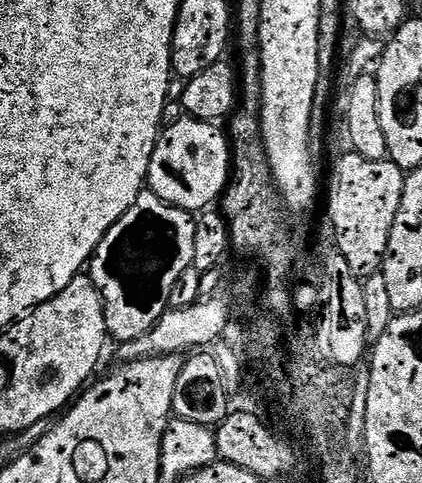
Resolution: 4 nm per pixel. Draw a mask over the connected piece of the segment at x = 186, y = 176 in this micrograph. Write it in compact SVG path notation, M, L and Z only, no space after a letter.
M183 118L176 120L172 125L161 131L160 139L154 146L154 154L150 158L150 170L148 171L147 187L162 202L166 202L175 208L181 208L183 212L199 214L203 208L208 208L212 203L223 197L230 183L230 169L232 168L232 150L227 135L219 132L215 123L195 118Z

